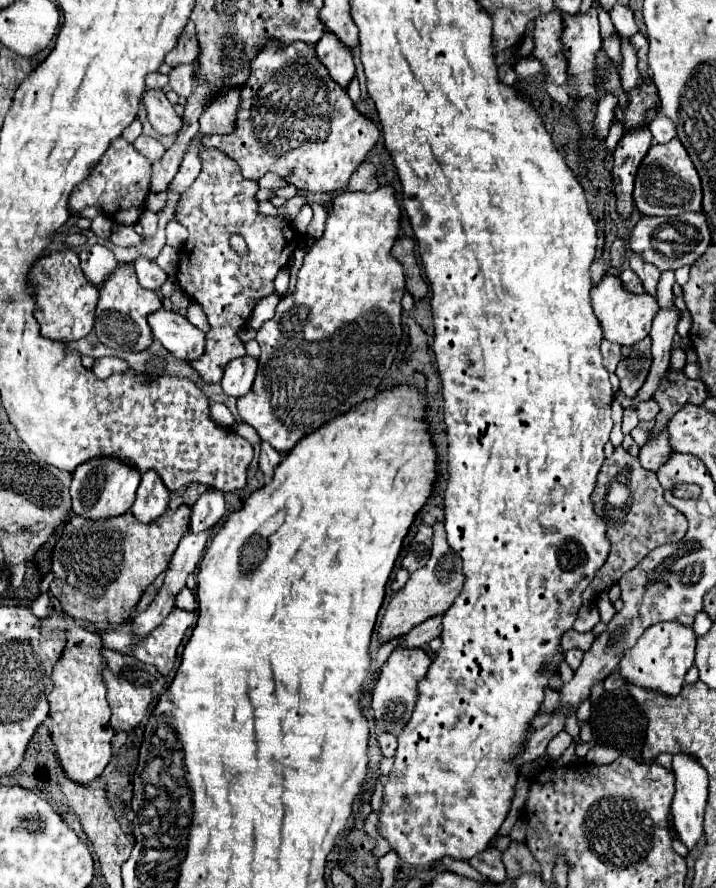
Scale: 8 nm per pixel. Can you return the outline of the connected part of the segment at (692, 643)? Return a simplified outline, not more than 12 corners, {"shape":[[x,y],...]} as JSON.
{"shape":[[650,626],[624,654],[626,682],[678,694],[694,664],[696,632]]}

